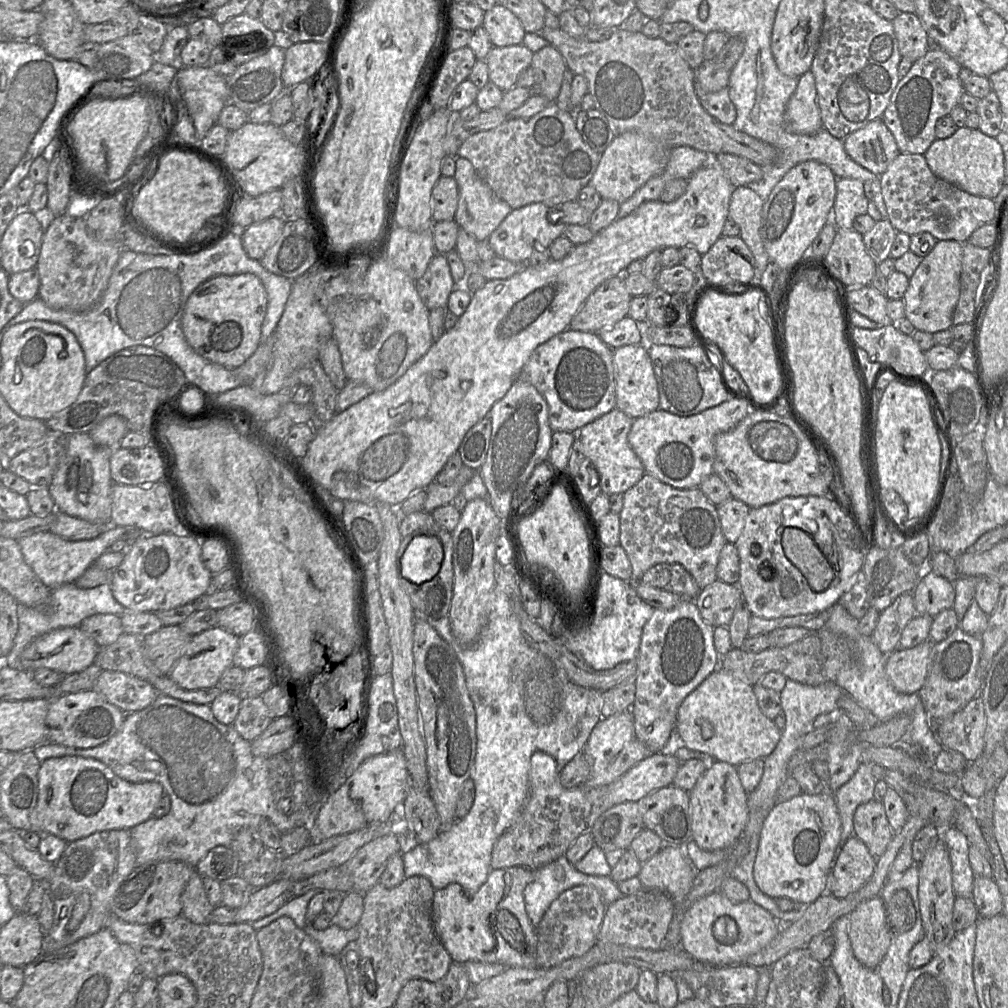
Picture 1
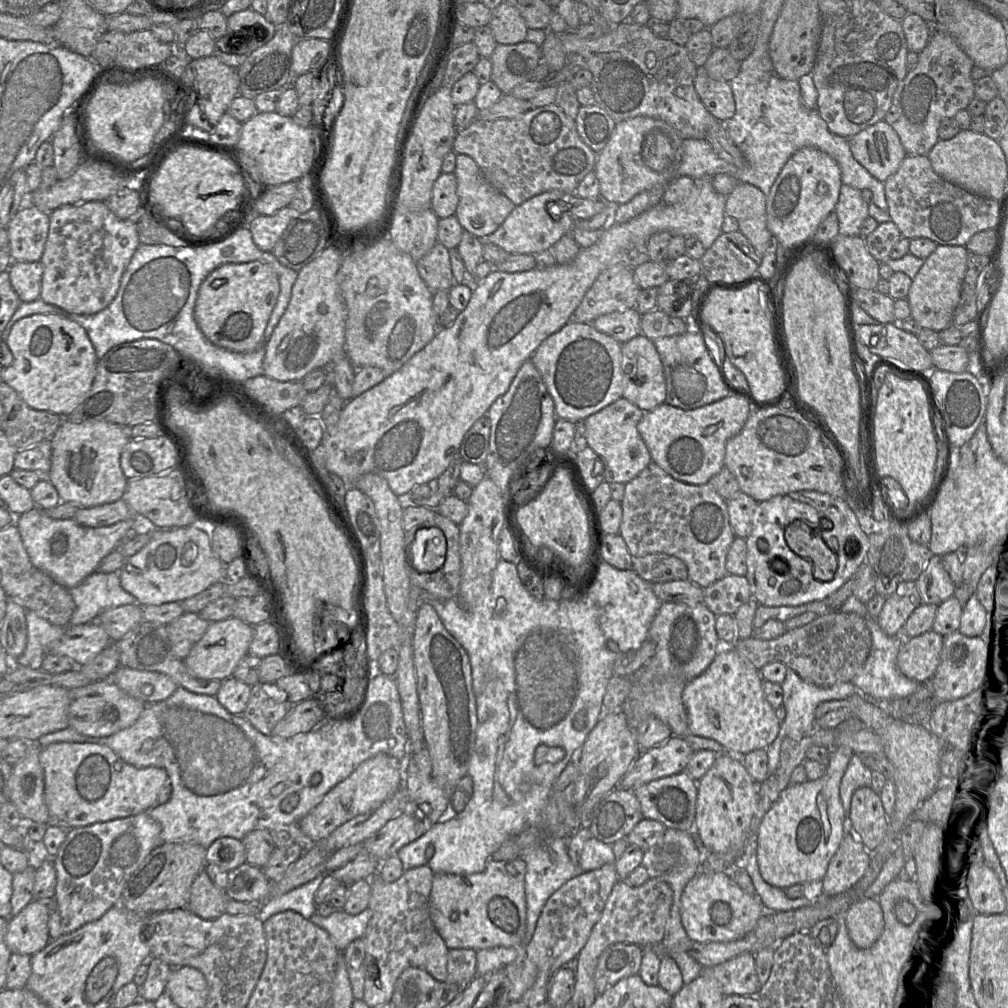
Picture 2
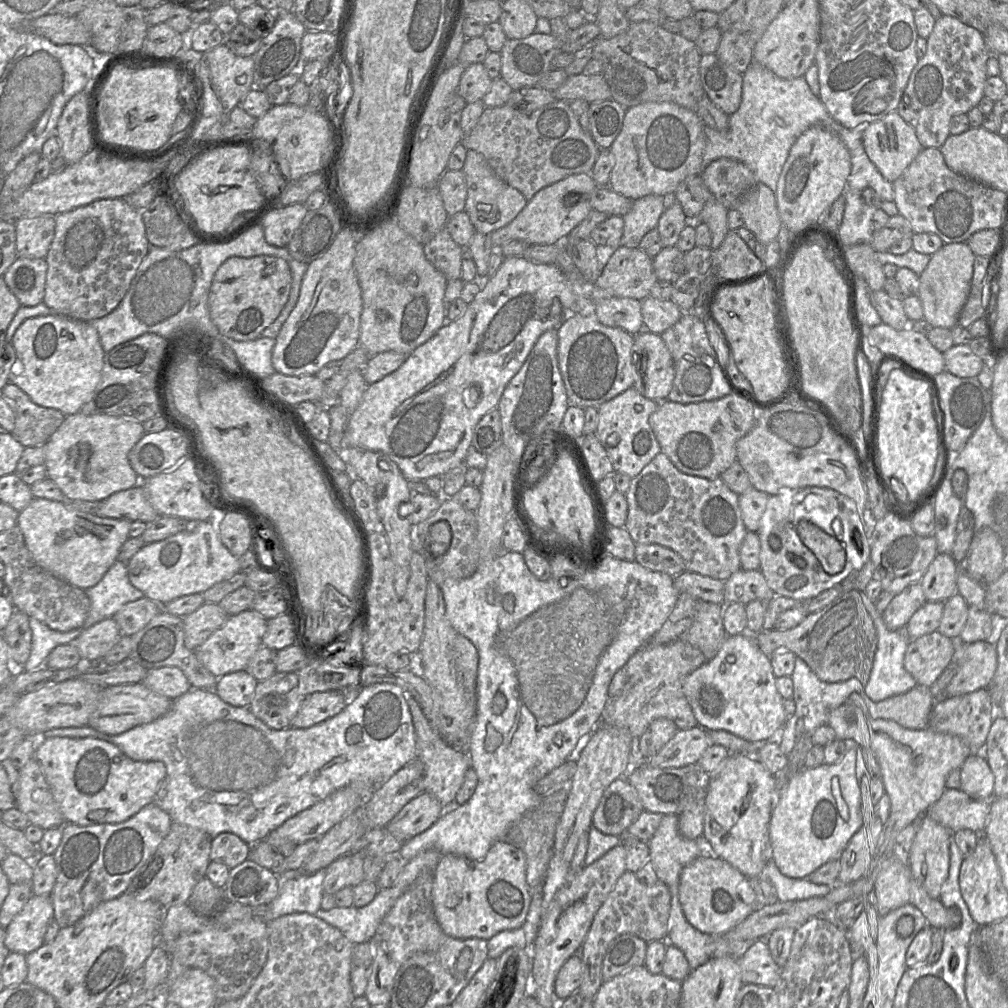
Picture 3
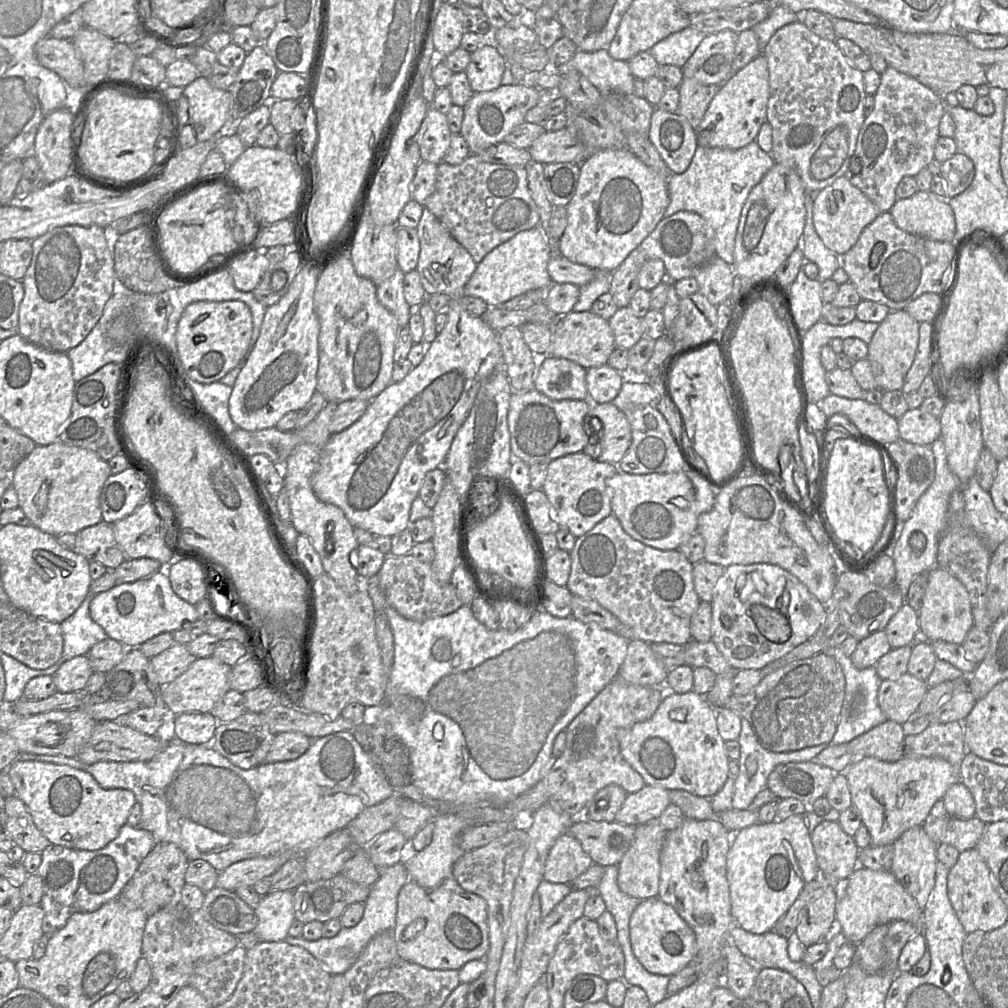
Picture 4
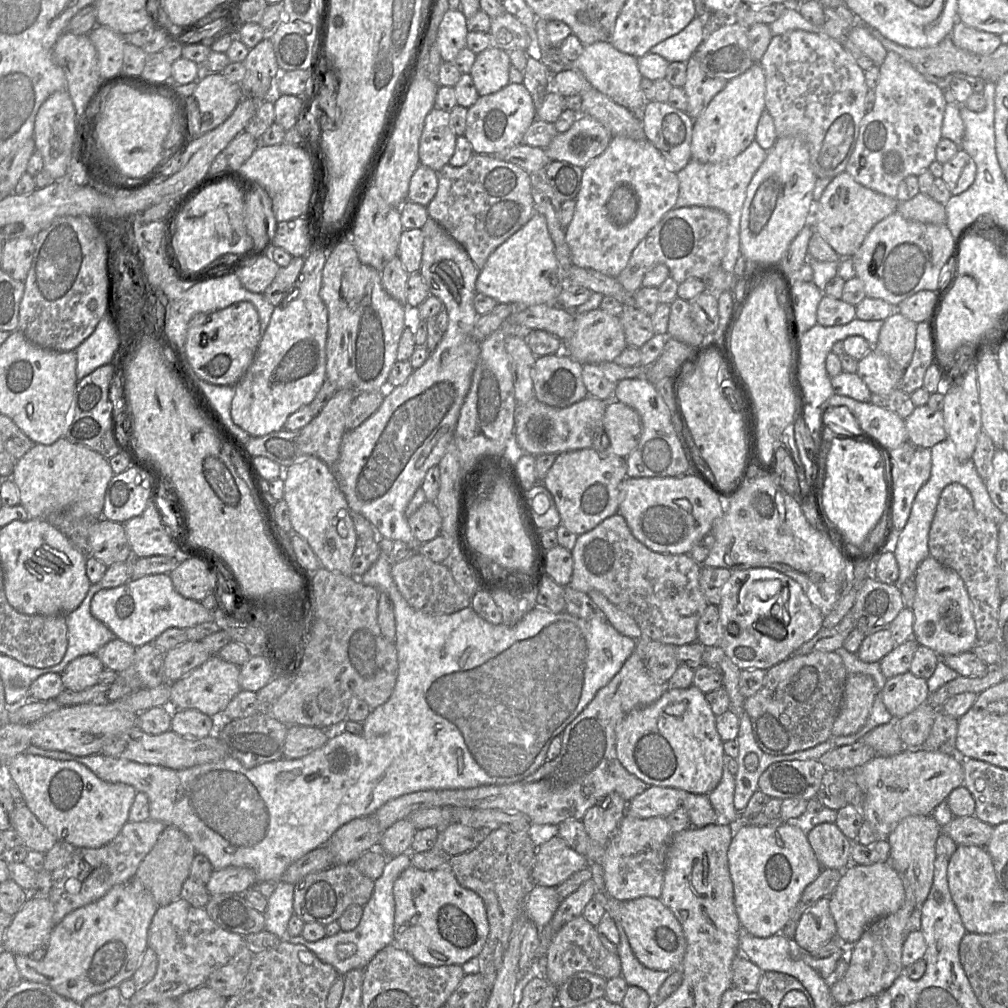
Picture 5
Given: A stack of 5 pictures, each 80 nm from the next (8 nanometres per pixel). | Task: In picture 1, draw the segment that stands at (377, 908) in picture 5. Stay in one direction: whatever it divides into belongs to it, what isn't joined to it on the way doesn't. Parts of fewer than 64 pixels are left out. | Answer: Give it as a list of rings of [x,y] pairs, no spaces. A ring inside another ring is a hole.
[[[334,923],[325,930],[317,930],[309,924],[304,927],[304,931],[318,943],[323,953],[337,957],[349,942],[359,937],[357,926],[345,930]]]

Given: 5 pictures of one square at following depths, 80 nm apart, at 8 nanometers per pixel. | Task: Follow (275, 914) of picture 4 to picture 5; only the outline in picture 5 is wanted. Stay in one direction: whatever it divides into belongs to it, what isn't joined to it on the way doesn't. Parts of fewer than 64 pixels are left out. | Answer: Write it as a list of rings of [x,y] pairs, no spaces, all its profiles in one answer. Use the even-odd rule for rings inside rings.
[[[279,881],[272,895],[267,899],[267,908],[263,913],[265,929],[281,940],[287,940],[288,922],[294,914],[294,885]]]

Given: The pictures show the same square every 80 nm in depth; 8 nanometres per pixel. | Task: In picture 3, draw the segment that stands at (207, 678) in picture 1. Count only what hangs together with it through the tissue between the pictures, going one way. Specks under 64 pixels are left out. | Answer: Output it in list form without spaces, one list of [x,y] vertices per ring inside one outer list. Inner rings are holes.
[[[247,609],[227,617],[226,621],[193,652],[203,667],[217,678],[245,671],[250,658],[262,645],[265,631],[266,620],[256,611]]]

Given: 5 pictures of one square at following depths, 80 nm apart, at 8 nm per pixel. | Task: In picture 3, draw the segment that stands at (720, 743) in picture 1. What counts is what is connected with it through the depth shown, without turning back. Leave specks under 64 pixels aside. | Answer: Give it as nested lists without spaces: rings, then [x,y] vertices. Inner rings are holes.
[[[741,634],[727,638],[717,655],[682,680],[682,690],[697,724],[706,731],[725,730],[745,741],[759,742],[771,739],[784,725],[787,713],[783,697],[775,686],[775,677],[770,660],[757,651],[754,640],[743,638]]]

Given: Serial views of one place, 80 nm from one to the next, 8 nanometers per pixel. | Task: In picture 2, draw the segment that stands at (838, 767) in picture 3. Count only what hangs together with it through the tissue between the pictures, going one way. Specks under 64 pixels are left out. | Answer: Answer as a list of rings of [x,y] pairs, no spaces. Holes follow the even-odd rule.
[[[859,756],[851,757],[840,789],[846,833],[852,833],[851,811],[855,794],[862,787],[871,787],[873,774],[871,768],[866,766]]]

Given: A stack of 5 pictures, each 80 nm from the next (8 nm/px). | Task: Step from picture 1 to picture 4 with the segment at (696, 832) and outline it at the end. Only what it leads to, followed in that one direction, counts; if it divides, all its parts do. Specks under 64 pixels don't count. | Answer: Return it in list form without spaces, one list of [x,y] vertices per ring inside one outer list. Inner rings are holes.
[[[741,718],[741,731],[737,740],[740,745],[740,758],[737,760],[739,773],[735,778],[732,797],[732,808],[736,810],[751,809],[755,796],[766,788],[768,777],[775,767],[787,763],[811,761],[828,745],[820,744],[790,752],[772,752],[761,745],[754,729],[745,718]]]

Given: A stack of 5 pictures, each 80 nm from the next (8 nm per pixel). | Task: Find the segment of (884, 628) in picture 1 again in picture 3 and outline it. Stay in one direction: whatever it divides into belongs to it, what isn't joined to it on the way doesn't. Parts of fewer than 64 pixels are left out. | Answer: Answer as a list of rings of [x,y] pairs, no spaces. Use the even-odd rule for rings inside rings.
[[[920,582],[911,583],[893,596],[883,611],[882,618],[889,630],[903,629],[914,612],[925,602]]]

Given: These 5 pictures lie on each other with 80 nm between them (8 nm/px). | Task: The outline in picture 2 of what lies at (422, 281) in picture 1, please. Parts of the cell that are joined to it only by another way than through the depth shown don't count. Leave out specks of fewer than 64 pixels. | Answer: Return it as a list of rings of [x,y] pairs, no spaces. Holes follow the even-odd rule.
[[[436,242],[435,245],[417,261],[420,277],[428,288],[437,292],[449,291],[455,284],[451,270],[450,250]]]

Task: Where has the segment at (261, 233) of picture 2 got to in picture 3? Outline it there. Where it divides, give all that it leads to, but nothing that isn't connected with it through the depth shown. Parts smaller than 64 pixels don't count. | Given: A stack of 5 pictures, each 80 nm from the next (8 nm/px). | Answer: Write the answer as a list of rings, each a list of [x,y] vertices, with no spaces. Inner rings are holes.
[[[303,203],[276,206],[260,215],[253,227],[262,223],[266,242],[275,247],[286,247],[307,212]]]

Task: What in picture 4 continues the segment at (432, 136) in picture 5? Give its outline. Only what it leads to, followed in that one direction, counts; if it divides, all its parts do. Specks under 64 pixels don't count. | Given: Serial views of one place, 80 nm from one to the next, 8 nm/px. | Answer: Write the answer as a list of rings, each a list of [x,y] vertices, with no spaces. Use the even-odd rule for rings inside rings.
[[[429,107],[418,132],[421,160],[441,163],[450,146],[451,134],[446,114]]]

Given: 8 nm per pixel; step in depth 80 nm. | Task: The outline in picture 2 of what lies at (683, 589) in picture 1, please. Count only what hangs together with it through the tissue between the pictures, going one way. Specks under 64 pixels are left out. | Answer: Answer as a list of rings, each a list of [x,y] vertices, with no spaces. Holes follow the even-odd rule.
[[[650,553],[633,557],[632,569],[642,579],[653,584],[688,579],[685,563],[678,557],[665,553]]]

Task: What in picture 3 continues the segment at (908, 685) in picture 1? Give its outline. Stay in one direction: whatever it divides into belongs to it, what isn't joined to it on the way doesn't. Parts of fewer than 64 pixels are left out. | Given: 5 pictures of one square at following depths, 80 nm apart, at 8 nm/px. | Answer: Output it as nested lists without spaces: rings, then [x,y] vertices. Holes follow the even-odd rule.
[[[935,630],[909,640],[904,655],[904,667],[922,686],[930,686],[952,660],[952,639]]]

